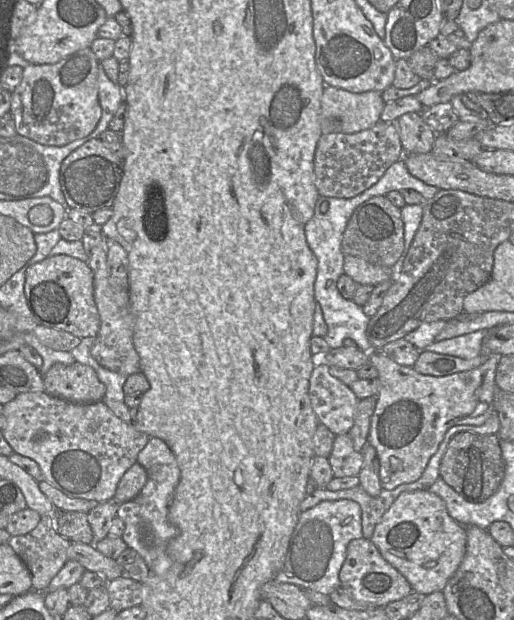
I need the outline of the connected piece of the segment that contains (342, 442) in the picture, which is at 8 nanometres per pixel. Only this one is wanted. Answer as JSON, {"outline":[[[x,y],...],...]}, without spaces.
{"outline":[[[342,434],[335,436],[328,461],[334,477],[358,476],[363,465],[363,454],[354,449],[349,434]]]}

